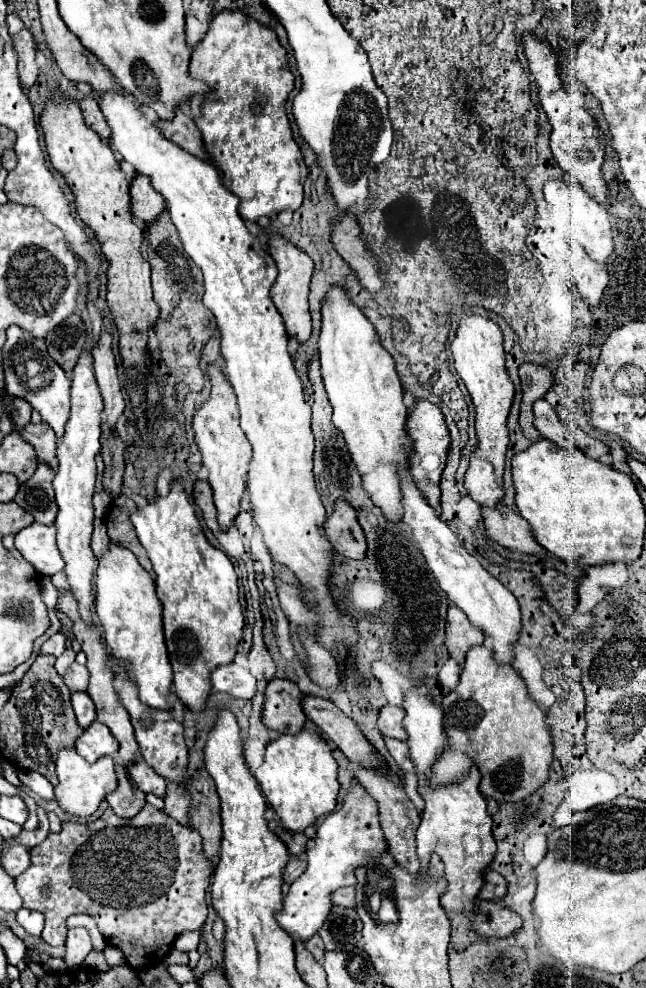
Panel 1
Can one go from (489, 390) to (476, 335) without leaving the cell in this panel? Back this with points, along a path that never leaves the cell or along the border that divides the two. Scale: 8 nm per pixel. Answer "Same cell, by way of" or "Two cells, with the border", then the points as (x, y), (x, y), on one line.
Same cell, by way of (486, 383)

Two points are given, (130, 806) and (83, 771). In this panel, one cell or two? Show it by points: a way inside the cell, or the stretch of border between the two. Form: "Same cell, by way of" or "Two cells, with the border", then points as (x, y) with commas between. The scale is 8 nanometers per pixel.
Two cells, with the border (106, 799), (106, 796), (114, 792), (114, 789), (116, 789), (118, 785), (117, 774), (115, 771), (116, 760)

